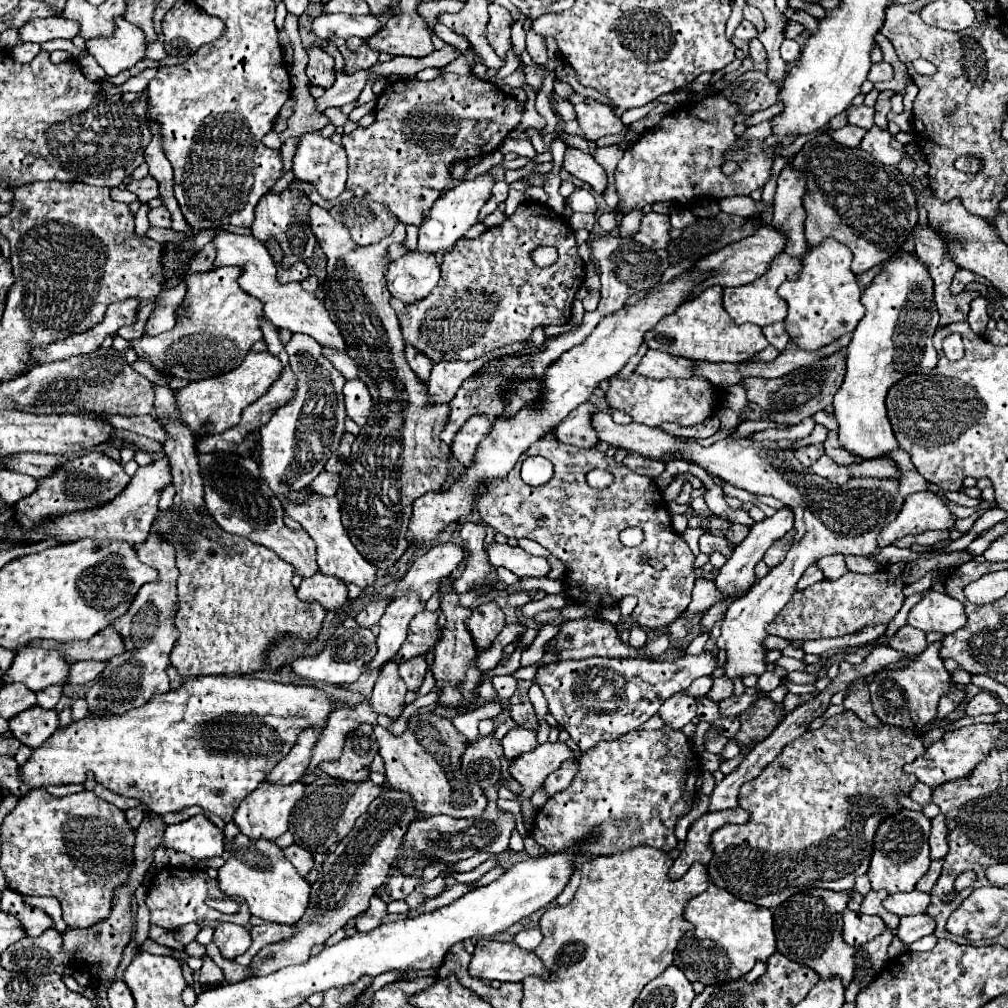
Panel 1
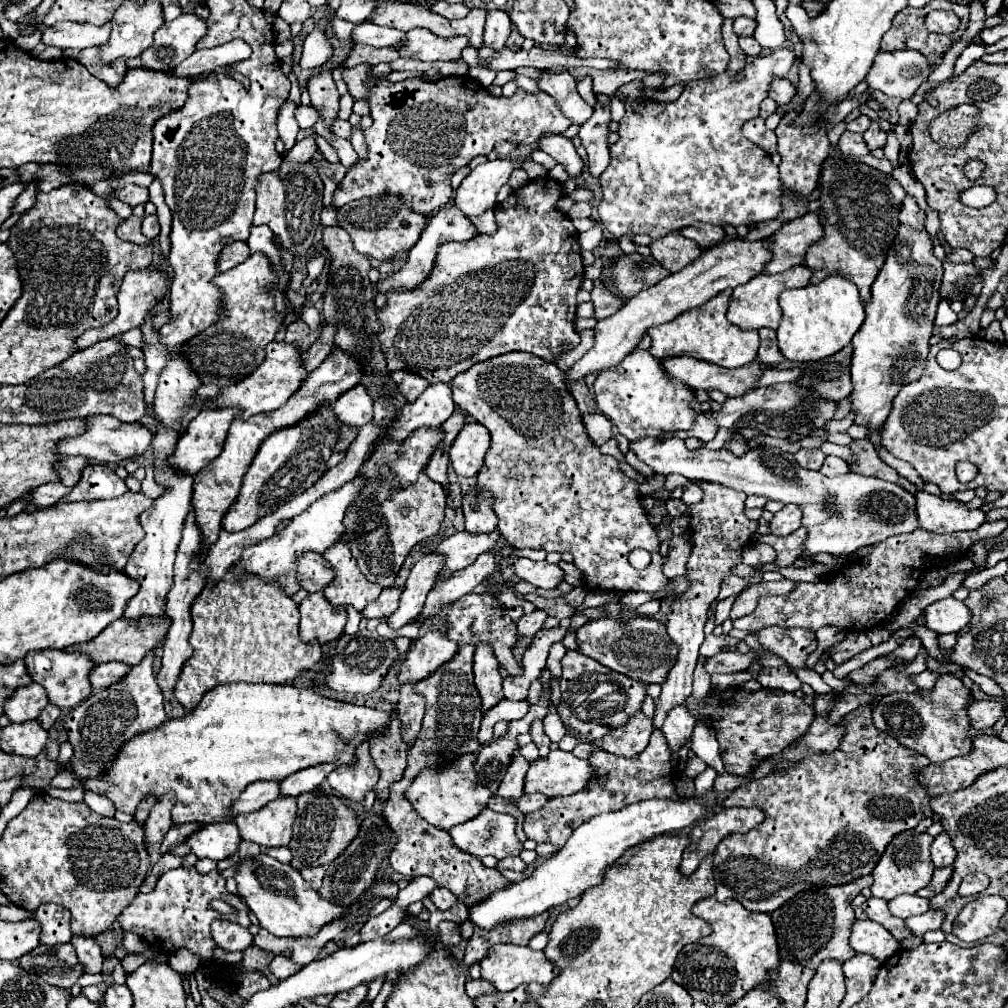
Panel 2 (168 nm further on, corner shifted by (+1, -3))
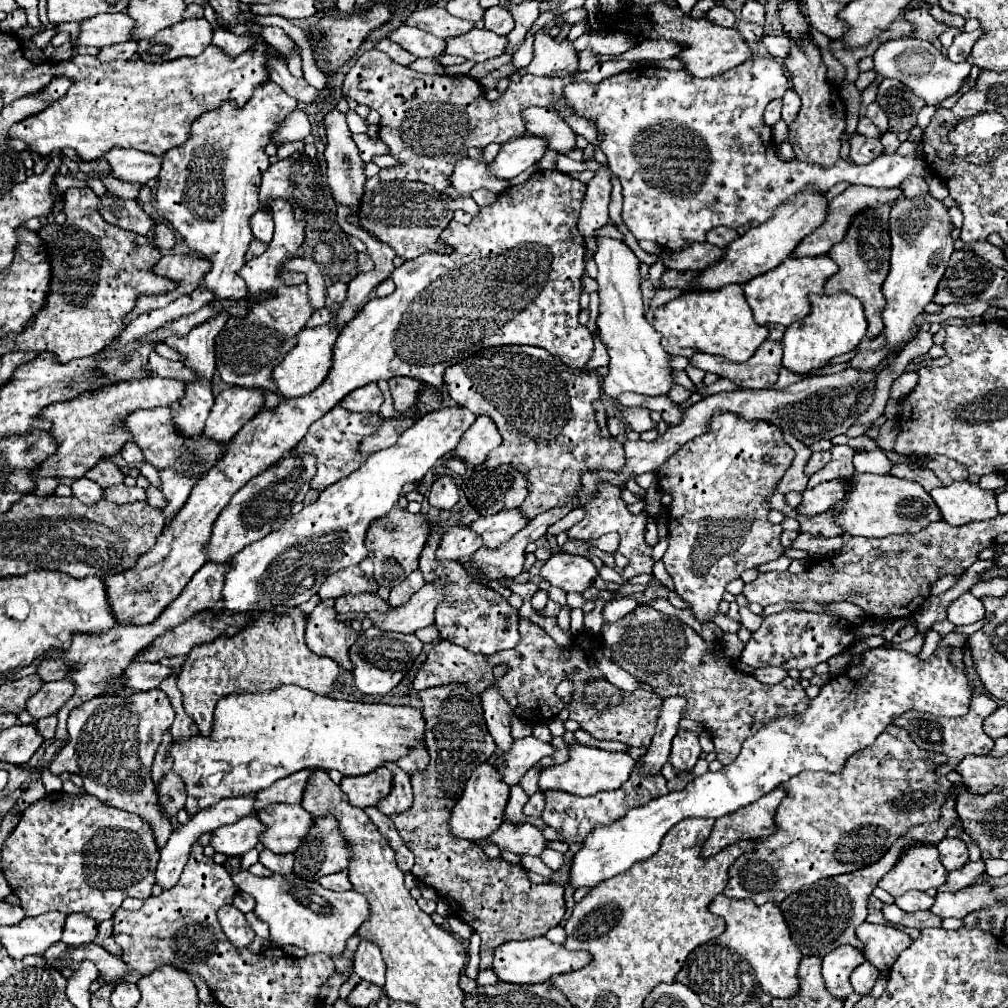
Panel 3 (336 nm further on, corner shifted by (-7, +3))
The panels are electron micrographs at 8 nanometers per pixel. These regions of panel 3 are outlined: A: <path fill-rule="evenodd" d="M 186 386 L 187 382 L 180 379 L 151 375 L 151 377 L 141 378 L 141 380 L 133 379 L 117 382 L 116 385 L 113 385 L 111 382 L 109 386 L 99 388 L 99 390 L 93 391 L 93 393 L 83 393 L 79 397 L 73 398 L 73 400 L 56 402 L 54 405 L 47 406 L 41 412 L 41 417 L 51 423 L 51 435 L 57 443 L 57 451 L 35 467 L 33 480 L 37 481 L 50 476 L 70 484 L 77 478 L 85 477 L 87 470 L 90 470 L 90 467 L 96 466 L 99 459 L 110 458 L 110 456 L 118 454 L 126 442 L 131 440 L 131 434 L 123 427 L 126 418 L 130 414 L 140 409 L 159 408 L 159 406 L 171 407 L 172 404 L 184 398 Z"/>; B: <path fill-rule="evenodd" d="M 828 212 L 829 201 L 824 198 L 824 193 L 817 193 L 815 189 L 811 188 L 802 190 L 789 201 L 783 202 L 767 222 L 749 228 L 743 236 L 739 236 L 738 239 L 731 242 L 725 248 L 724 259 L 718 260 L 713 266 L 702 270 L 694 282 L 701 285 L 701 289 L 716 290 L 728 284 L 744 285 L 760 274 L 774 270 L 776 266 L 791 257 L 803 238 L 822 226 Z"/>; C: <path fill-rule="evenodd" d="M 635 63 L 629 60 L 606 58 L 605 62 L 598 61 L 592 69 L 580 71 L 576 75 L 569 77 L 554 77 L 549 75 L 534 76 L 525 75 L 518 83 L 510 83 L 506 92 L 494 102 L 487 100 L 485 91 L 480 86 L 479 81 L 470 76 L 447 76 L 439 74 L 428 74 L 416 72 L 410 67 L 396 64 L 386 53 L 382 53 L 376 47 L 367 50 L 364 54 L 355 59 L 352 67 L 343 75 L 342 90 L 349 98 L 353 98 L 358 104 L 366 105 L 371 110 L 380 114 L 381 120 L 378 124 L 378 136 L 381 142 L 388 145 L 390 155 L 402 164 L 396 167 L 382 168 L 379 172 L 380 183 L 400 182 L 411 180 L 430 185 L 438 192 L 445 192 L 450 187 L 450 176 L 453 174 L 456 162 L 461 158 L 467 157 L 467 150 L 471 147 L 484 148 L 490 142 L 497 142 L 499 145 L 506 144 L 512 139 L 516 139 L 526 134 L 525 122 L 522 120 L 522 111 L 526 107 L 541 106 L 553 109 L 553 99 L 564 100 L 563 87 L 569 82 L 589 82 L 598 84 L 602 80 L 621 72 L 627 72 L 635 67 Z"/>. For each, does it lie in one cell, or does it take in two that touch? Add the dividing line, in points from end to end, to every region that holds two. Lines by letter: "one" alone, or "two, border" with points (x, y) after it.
A: one
B: one
C: one

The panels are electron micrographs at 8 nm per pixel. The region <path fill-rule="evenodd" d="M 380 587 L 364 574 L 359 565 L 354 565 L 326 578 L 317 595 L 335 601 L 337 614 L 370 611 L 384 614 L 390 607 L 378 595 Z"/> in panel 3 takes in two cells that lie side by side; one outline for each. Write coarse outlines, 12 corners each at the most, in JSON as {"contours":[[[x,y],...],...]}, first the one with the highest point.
{"contours":[[[359,565],[323,582],[318,597],[336,601],[345,594],[378,595],[379,586]],[[371,593],[345,594],[335,601],[337,614],[378,611],[389,604]]]}

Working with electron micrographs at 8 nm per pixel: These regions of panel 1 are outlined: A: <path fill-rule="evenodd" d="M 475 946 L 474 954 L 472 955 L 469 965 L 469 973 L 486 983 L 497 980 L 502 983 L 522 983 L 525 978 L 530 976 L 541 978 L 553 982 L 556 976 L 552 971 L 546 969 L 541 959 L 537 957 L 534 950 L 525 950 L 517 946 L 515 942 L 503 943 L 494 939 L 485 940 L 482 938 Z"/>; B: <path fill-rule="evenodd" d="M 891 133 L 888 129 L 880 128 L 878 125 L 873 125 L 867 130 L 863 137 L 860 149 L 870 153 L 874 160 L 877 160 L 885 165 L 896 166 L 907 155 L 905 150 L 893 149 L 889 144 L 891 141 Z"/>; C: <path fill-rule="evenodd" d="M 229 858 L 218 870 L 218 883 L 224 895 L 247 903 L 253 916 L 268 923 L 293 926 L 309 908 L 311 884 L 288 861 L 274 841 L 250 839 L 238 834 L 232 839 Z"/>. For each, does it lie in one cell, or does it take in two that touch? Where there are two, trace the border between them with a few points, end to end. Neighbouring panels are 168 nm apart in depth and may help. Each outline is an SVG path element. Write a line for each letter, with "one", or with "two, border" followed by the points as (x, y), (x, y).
A: one
B: one
C: one

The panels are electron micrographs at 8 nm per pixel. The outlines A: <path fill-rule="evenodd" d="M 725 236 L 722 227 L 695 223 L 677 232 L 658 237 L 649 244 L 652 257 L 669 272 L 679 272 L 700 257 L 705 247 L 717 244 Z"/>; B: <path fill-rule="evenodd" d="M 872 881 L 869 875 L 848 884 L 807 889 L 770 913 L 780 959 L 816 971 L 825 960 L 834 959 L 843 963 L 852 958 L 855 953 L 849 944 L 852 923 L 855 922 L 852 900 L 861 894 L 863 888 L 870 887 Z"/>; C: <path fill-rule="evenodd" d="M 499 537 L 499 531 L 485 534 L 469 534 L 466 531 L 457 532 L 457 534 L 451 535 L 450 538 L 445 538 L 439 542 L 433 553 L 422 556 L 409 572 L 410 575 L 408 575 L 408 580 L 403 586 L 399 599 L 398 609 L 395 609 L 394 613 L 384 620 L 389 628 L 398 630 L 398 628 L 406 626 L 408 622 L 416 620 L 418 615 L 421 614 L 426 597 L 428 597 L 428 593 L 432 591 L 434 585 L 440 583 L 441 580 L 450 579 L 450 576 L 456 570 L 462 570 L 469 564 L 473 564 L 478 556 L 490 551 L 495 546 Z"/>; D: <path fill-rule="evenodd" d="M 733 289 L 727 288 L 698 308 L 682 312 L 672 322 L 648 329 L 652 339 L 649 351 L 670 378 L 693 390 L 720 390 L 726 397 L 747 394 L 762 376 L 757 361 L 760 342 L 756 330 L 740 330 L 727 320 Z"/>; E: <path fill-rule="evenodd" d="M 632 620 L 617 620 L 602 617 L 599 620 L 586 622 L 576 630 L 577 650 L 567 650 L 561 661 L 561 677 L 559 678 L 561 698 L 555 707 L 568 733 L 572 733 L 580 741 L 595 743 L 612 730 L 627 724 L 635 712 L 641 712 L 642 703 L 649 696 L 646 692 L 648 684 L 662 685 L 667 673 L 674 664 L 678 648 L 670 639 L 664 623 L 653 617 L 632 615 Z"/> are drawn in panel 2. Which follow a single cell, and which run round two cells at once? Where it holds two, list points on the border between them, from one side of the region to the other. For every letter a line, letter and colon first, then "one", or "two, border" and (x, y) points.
A: two, border (678, 233), (692, 239), (702, 249)
B: one
C: two, border (433, 553), (438, 553), (443, 558), (441, 568), (434, 577), (436, 583)
D: two, border (756, 360), (739, 367), (724, 367), (682, 354), (661, 358), (657, 362)
E: two, border (578, 651), (615, 671), (647, 684)

